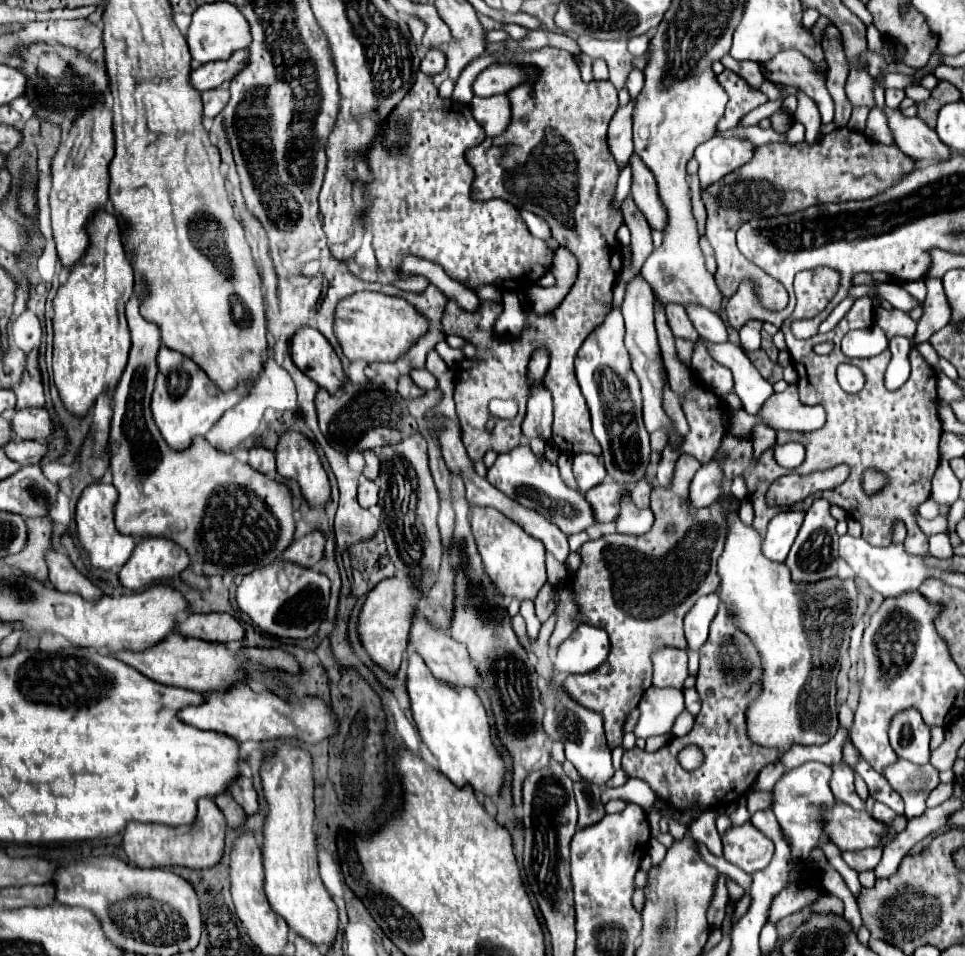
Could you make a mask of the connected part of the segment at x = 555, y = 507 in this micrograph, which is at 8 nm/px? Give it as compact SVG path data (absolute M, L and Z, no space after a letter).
M516 446L510 452L498 454L494 466L488 468L486 478L508 498L530 510L538 510L544 518L550 518L550 522L554 522L566 536L578 534L596 524L594 510L590 504L586 504L586 498L578 490L568 488L560 476L558 466L546 460L546 456L536 456L530 446Z

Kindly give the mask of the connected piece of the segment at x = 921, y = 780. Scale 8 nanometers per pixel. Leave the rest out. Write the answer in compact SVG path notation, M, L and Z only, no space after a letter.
M898 758L894 766L884 772L890 786L902 796L906 804L906 818L920 816L926 810L928 794L940 784L938 770L932 764L912 764Z

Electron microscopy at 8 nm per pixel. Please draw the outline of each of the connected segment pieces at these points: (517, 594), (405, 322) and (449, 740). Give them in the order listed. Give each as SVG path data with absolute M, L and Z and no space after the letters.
M478 508L470 510L470 526L486 566L486 572L494 586L504 594L516 600L534 600L546 582L546 566L544 566L544 546L534 540L534 536L526 534L518 524L510 522L504 514L494 508Z
M356 292L338 302L334 332L344 356L350 360L364 360L368 364L396 362L428 332L428 318L404 298L382 292Z
M418 654L408 656L406 678L414 722L422 742L438 760L440 772L460 788L472 786L474 792L496 800L504 786L506 764L492 742L488 714L480 698L472 690L450 688L446 682L434 678Z

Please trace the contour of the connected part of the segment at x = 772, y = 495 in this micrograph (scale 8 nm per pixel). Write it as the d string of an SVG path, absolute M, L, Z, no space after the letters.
M836 466L834 470L814 472L808 476L788 474L778 478L766 492L766 502L770 506L790 506L798 500L804 500L808 494L814 494L824 488L834 488L846 480L846 466Z

